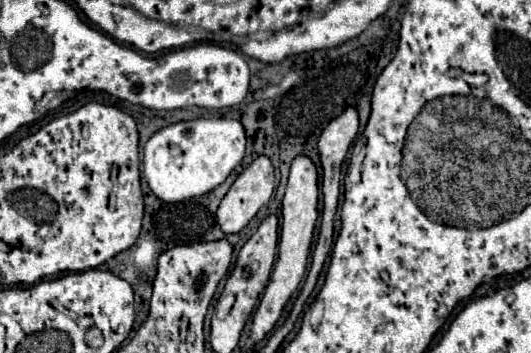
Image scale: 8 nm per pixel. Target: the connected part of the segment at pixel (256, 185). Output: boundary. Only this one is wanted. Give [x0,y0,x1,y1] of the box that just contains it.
[217,156,275,234]

